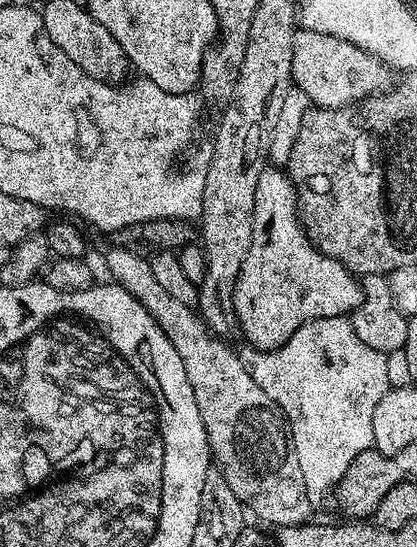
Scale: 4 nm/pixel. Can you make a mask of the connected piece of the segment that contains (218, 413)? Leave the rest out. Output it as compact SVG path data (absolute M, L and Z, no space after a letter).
M110 247L106 253L106 269L114 276L111 278L117 284L130 292L153 315L164 335L168 335L168 343L176 347L176 355L180 355L180 363L184 363L184 375L188 375L188 383L192 383L196 407L200 407L200 419L208 435L213 464L224 475L224 479L228 479L236 499L240 499L253 516L255 513L260 520L267 521L273 527L307 524L311 520L312 502L306 494L304 475L300 472L300 463L296 459L286 416L276 402L268 399L264 391L260 391L256 379L248 375L245 360L241 356L237 357L226 346L229 344L225 340L215 337L191 306L180 303L180 299L168 295L168 291L160 287L160 282L152 276L152 267L147 258L127 249Z

